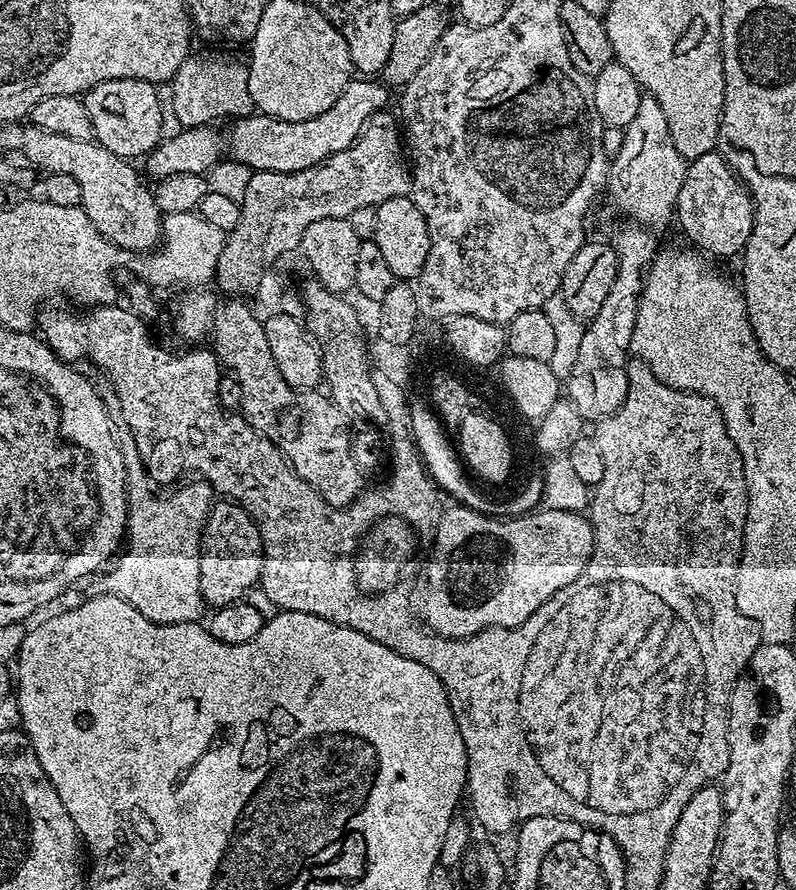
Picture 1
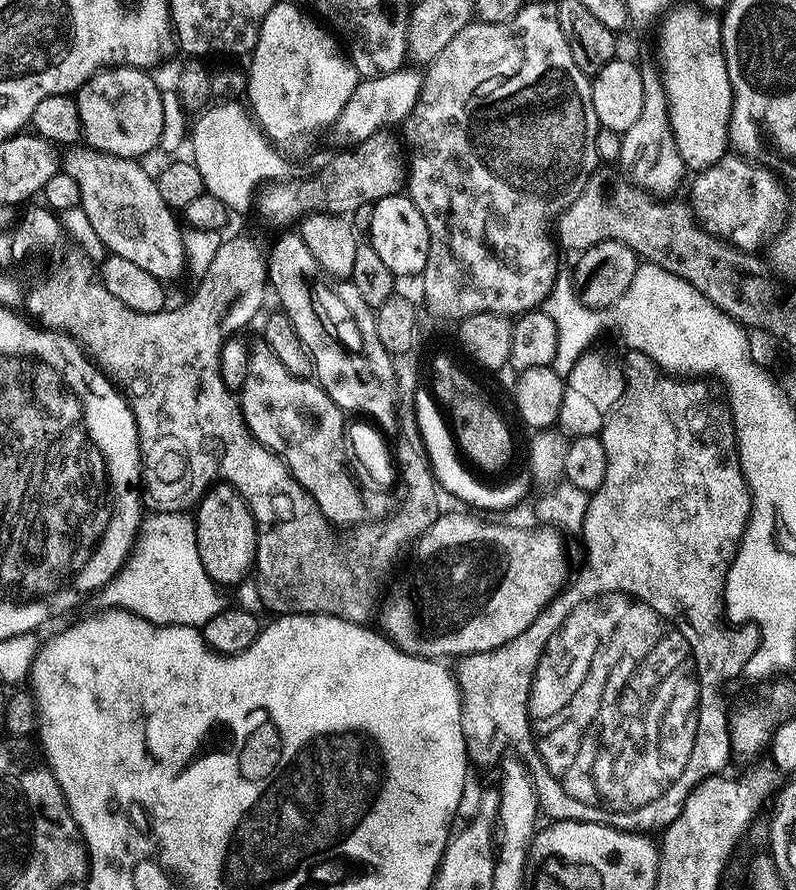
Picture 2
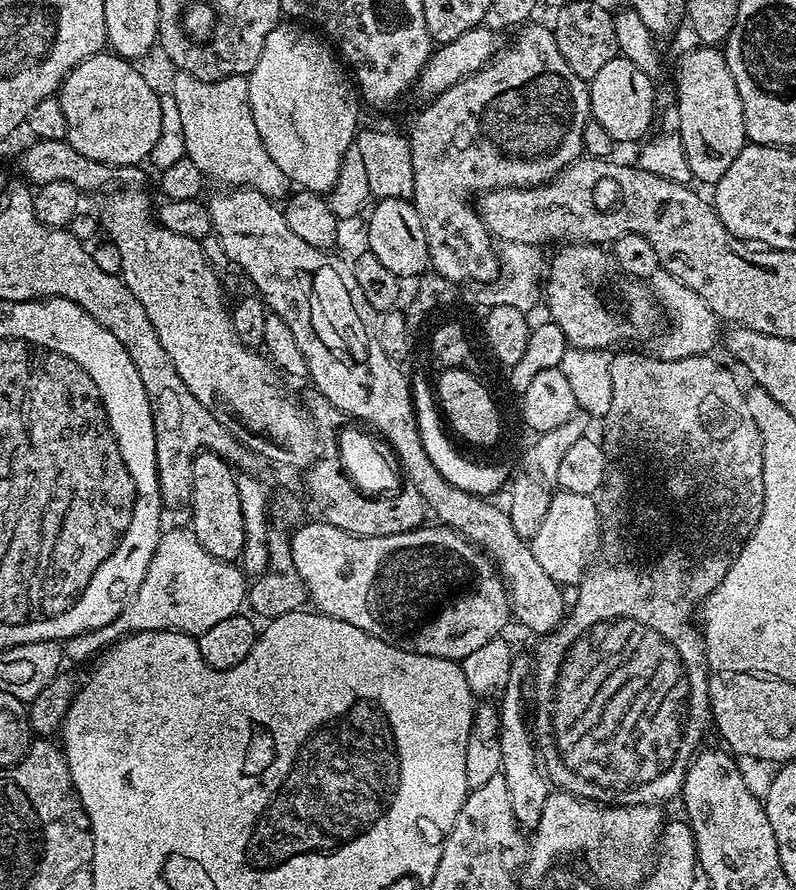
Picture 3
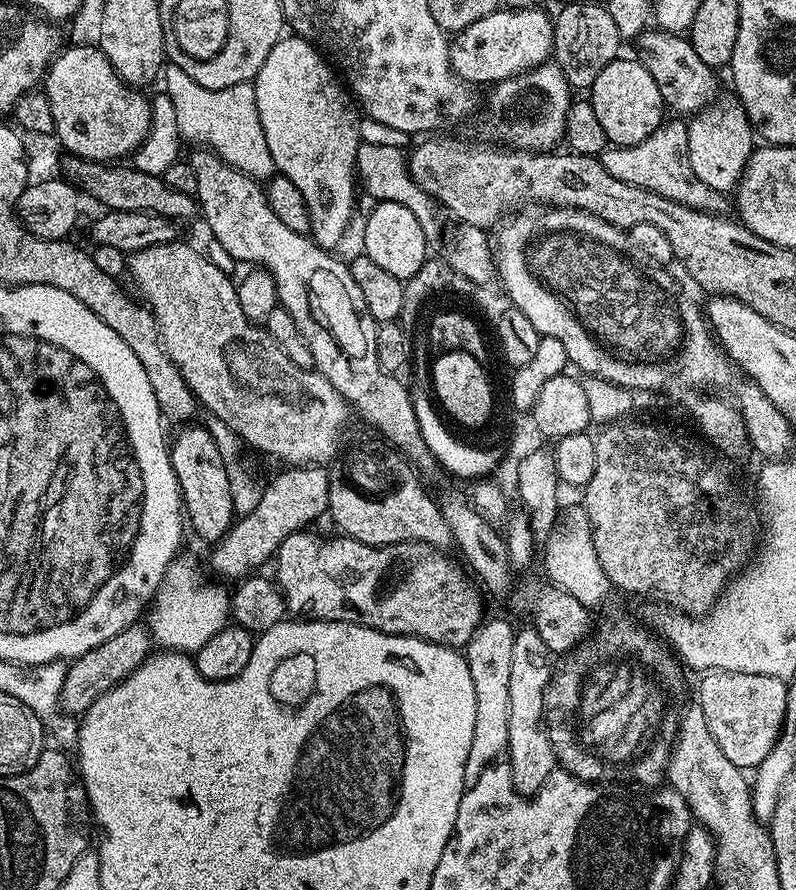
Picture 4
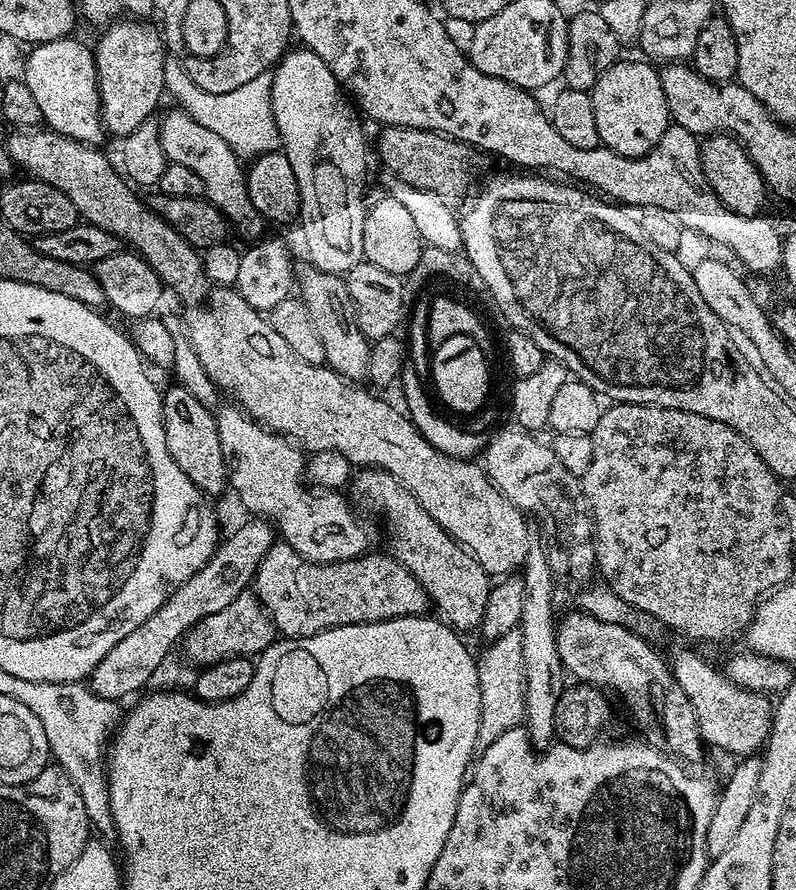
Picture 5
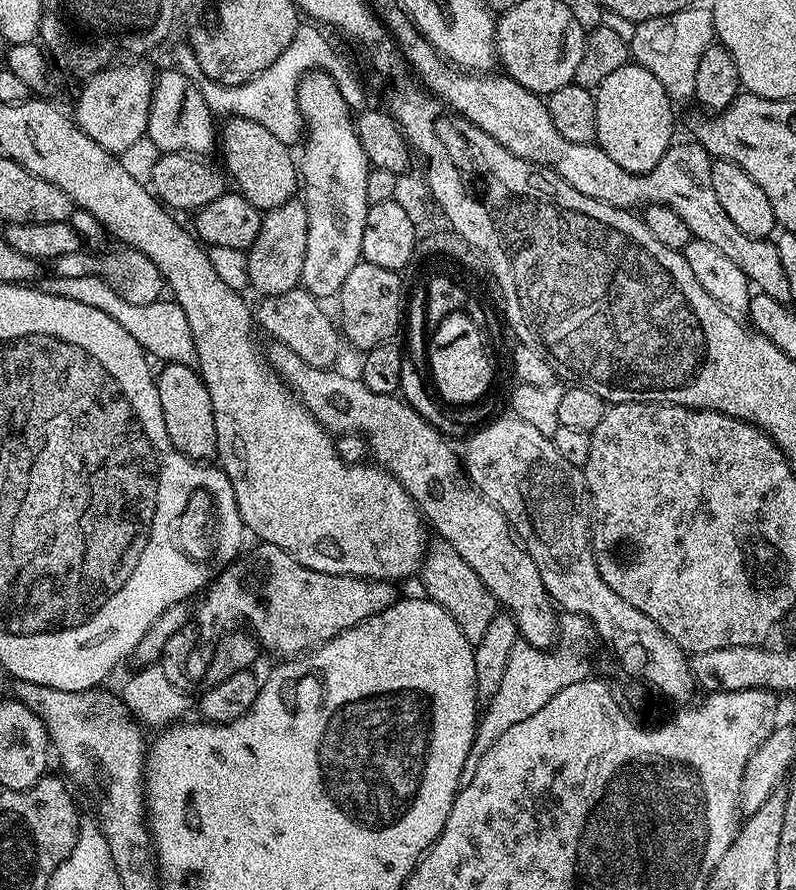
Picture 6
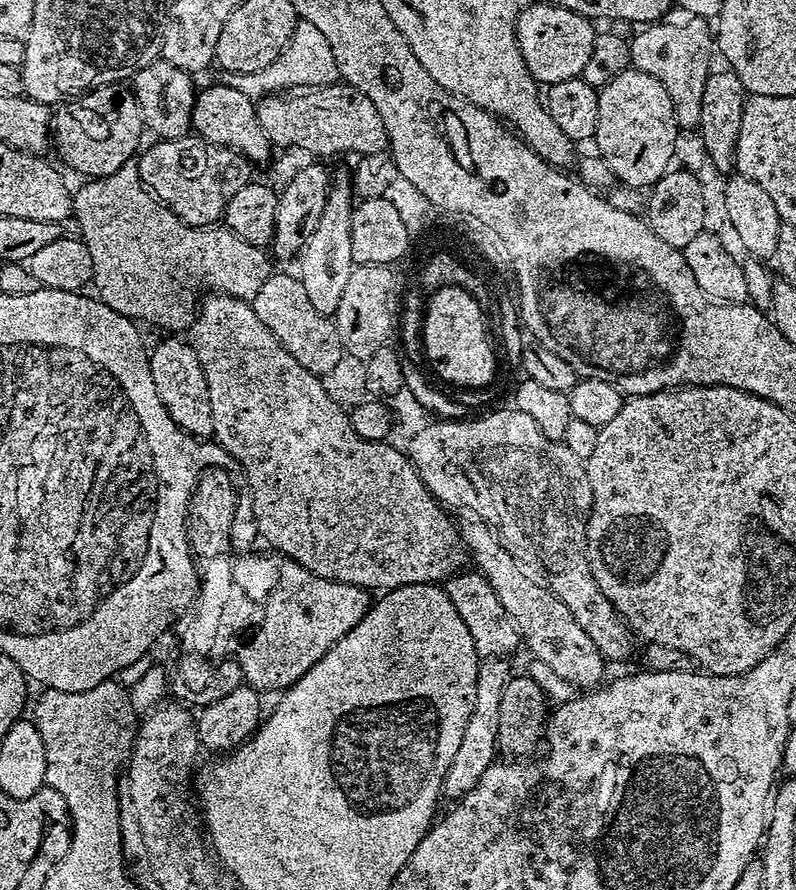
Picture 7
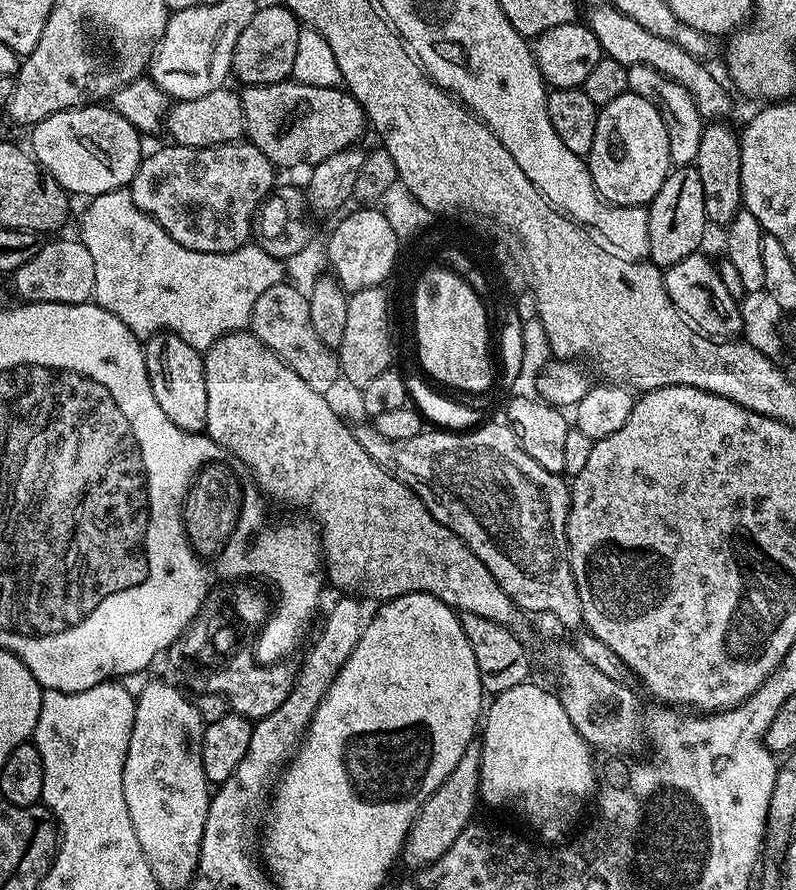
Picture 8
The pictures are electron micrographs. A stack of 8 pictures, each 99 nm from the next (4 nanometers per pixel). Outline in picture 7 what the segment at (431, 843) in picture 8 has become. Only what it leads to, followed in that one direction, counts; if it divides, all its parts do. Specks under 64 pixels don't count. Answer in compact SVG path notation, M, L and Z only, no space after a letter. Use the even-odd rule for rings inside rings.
M488 658L481 661L475 682L474 710L470 710L470 722L466 722L466 734L462 734L462 746L458 746L458 754L448 767L444 779L443 795L447 799L449 796L452 802L459 801L461 796L474 790L474 786L478 786L478 778L482 778L482 774L497 759L502 696L512 677L508 662L504 658Z

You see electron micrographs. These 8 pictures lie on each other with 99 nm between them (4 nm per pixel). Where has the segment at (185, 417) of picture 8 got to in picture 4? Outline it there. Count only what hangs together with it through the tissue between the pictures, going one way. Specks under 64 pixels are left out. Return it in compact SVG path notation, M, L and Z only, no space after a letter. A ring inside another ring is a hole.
M192 426L181 427L184 429L177 434L176 441L173 439L170 444L174 474L178 478L178 486L180 487L180 499L184 502L184 511L187 519L190 521L191 531L193 528L204 540L219 542L234 523L230 483L229 479L226 478L226 466L223 465L222 457L218 454L218 448L214 444L214 438L210 436L206 428L204 426L198 426L198 428L188 427Z

